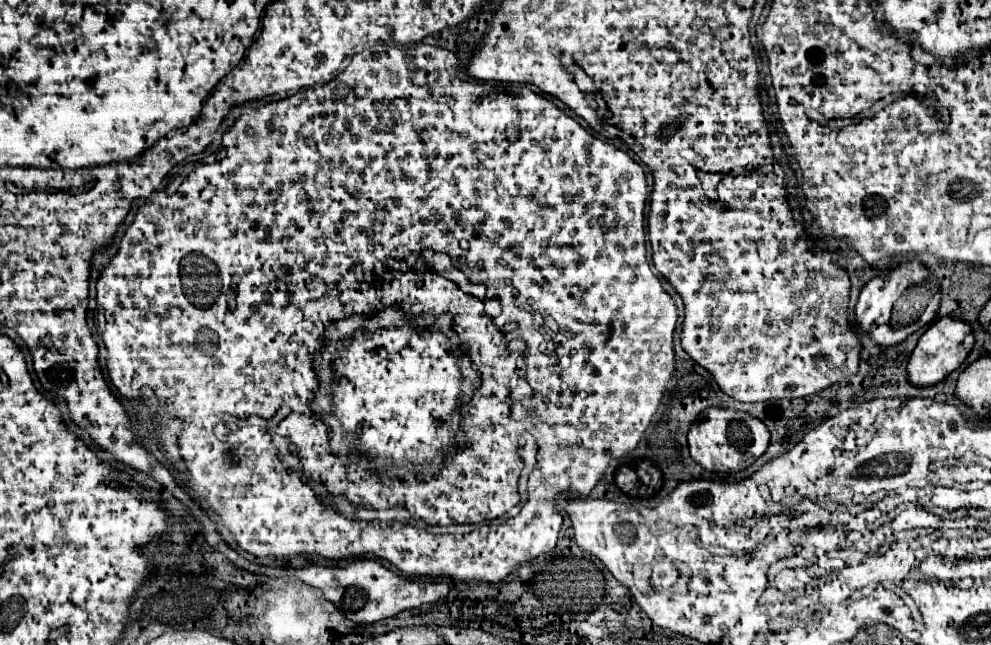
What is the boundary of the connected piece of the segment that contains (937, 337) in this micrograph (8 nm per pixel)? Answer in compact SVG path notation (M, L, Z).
M942 317L934 321L928 331L918 339L918 345L914 347L910 361L908 361L908 383L914 387L932 387L940 383L944 377L948 377L952 371L956 371L964 359L968 357L970 349L974 345L974 335L970 331L970 325L966 325L960 319Z

